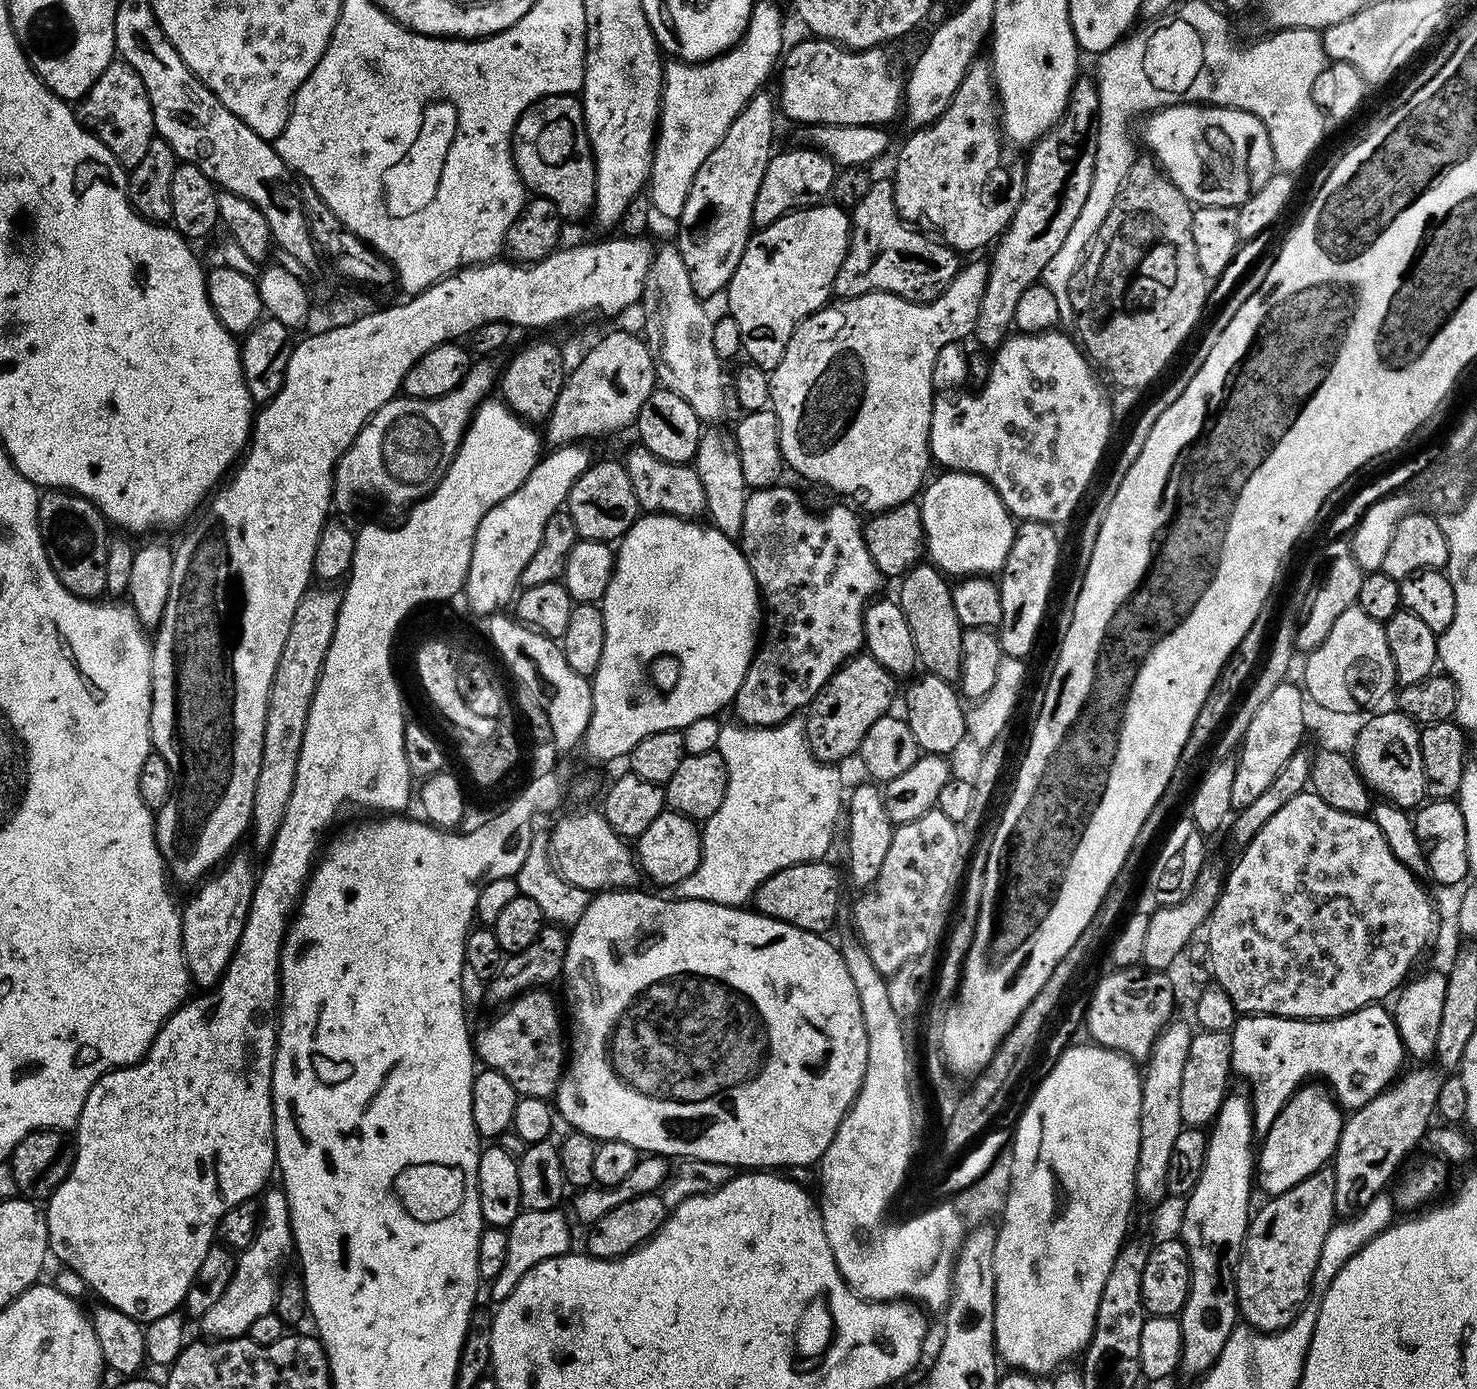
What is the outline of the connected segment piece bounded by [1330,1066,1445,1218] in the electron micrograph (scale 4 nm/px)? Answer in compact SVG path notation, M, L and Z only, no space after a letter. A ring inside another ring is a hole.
M1409 1067L1399 1079L1366 1102L1366 1106L1355 1109L1347 1117L1335 1156L1330 1161L1336 1178L1336 1210L1341 1217L1347 1218L1353 1212L1359 1212L1381 1195L1387 1189L1384 1187L1393 1183L1392 1175L1401 1171L1404 1155L1414 1151L1416 1143L1419 1140L1421 1143L1429 1133L1445 1077L1440 1076L1436 1068L1416 1067L1420 1068Z

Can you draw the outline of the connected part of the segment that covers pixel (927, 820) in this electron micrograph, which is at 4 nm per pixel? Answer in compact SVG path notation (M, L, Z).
M938 810L922 814L922 818L914 818L914 822L893 827L890 851L882 862L882 874L878 874L875 884L863 893L864 900L858 901L852 908L855 935L870 954L870 962L874 962L884 977L893 976L915 956L928 954L932 943L940 935L945 935L944 919L948 916L948 903L960 880L960 836L962 832L957 824L950 822L950 818Z

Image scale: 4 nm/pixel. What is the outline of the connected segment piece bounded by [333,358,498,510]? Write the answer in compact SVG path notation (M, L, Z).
M480 358L469 367L466 378L462 378L462 382L454 390L450 390L450 394L445 396L439 396L433 400L420 400L420 399L410 399L405 396L398 396L383 406L381 406L375 414L364 424L363 430L361 430L355 438L354 443L343 453L340 458L339 463L336 465L336 470L333 473L333 505L338 509L348 510L351 508L356 496L372 496L374 494L384 498L386 501L392 504L404 504L403 506L408 506L413 503L416 503L417 500L420 500L423 496L429 496L434 489L438 486L438 482L446 474L446 470L450 466L450 462L456 456L456 451L458 446L462 442L464 437L464 432L468 428L468 423L472 420L472 414L476 411L477 407L484 403L485 400L489 399L490 393L488 392L491 388L494 388L494 385L498 380L498 372L492 369L492 360L488 358Z

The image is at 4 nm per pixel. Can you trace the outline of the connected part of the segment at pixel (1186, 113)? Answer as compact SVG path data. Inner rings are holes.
M1199 104L1161 107L1147 117L1144 140L1153 157L1193 205L1237 207L1277 171L1266 126L1243 108Z

